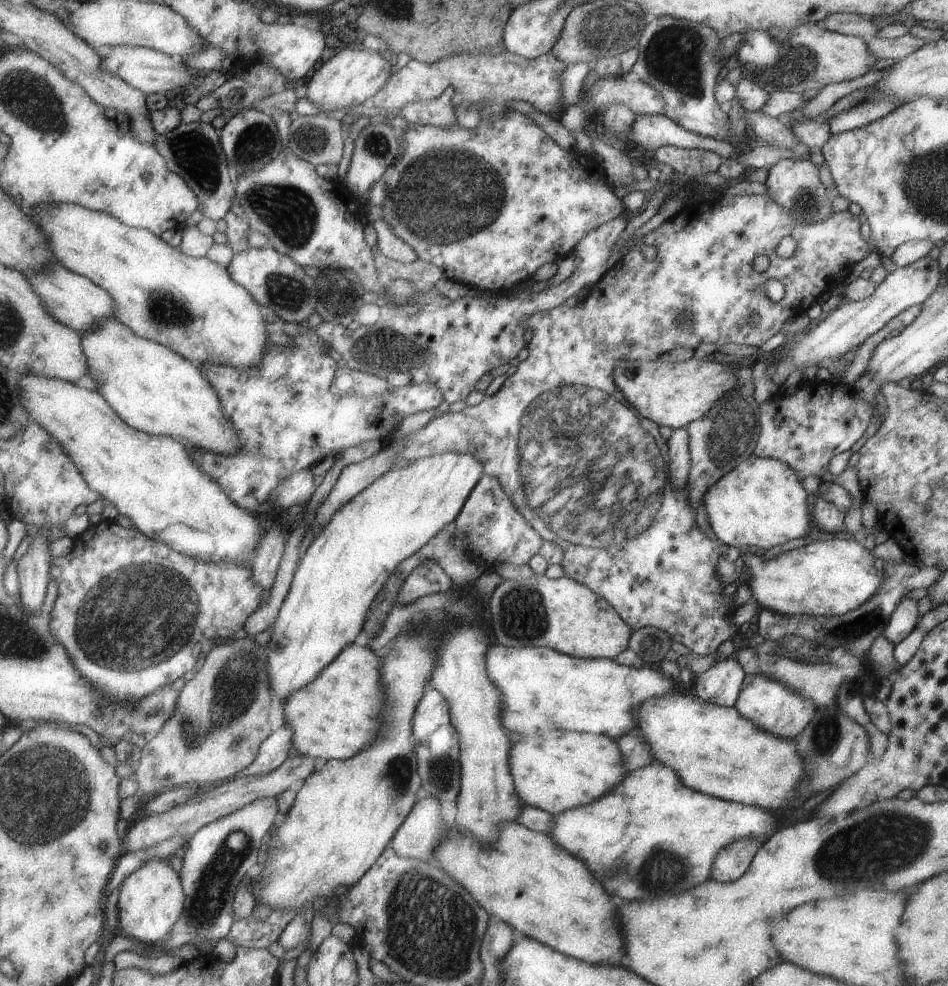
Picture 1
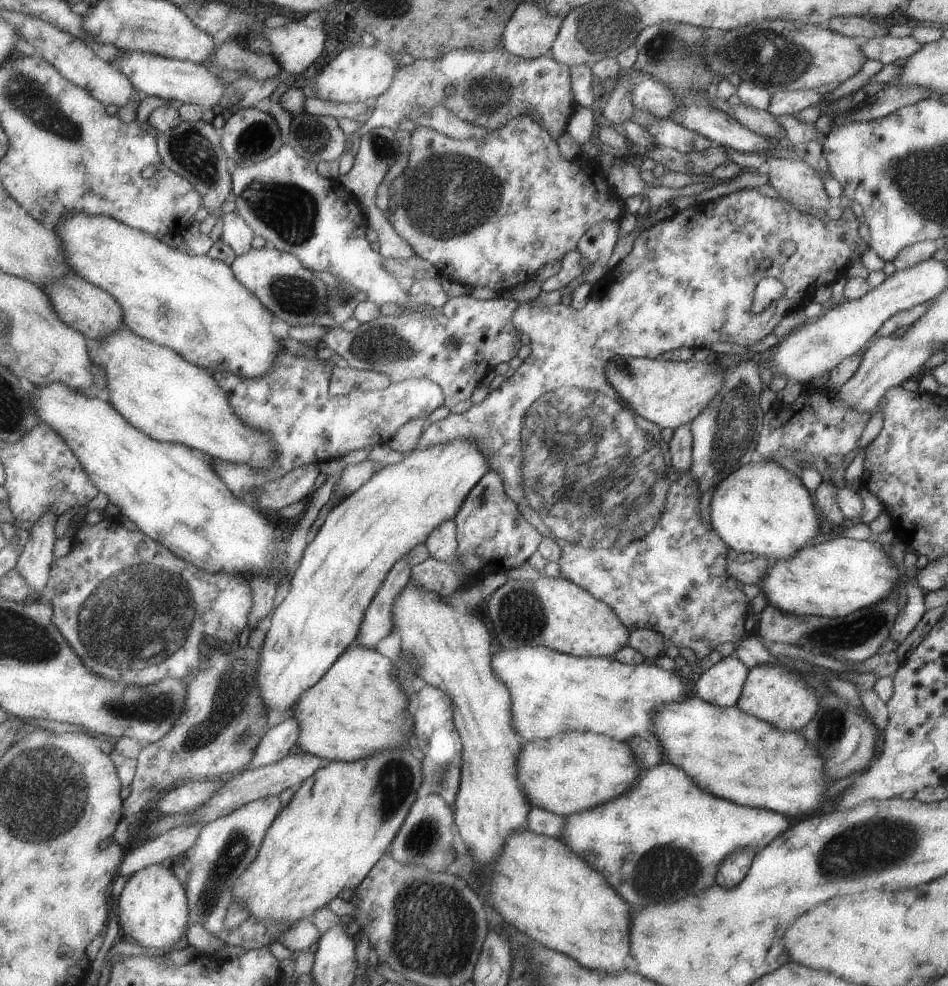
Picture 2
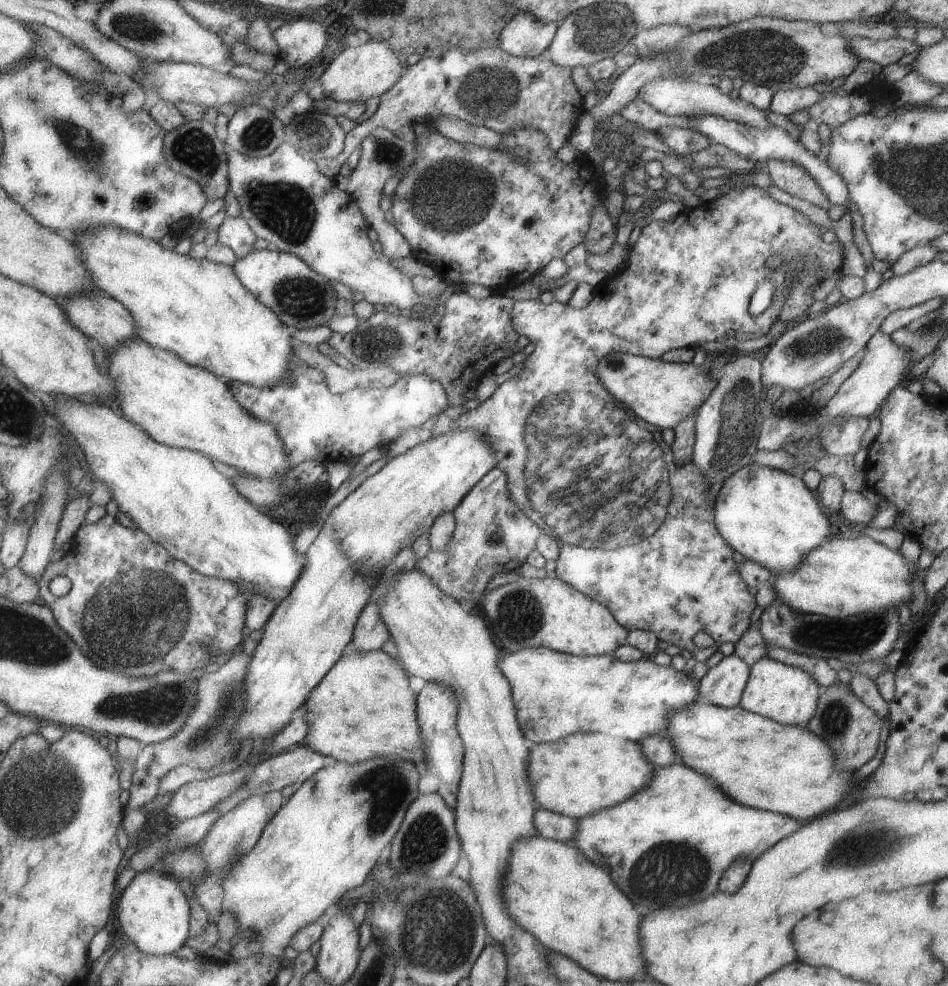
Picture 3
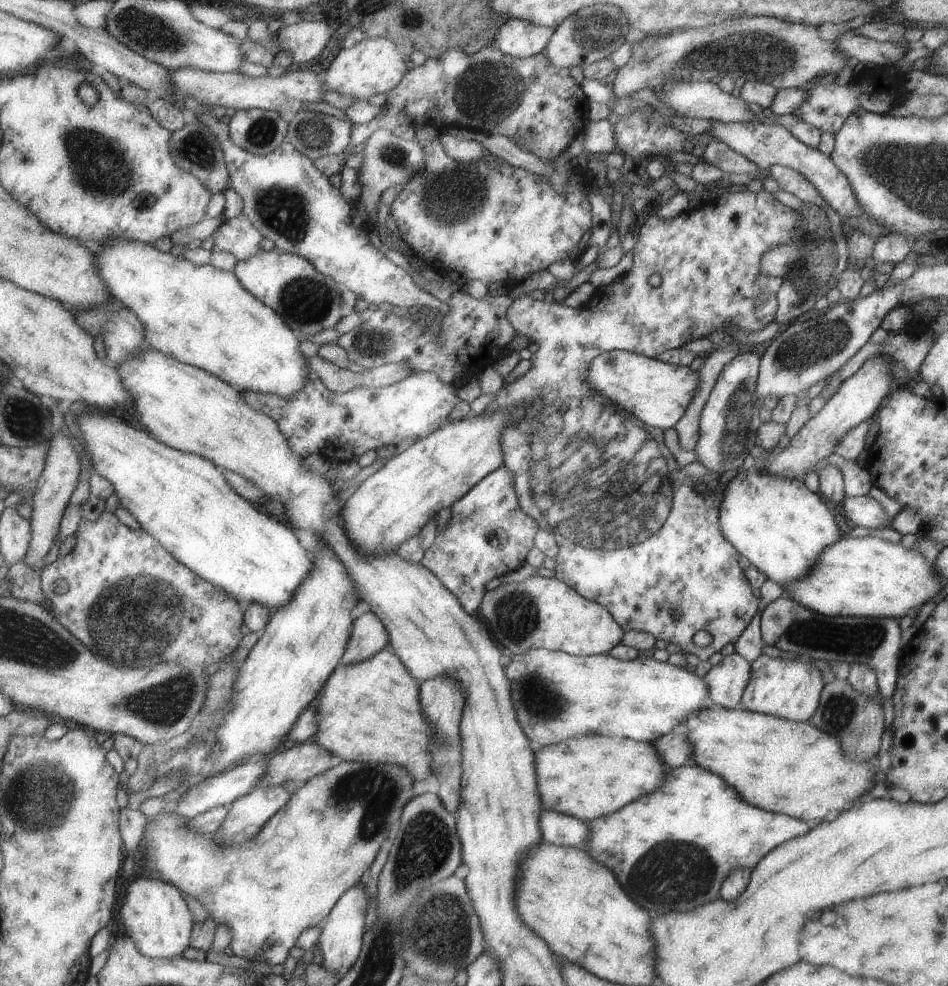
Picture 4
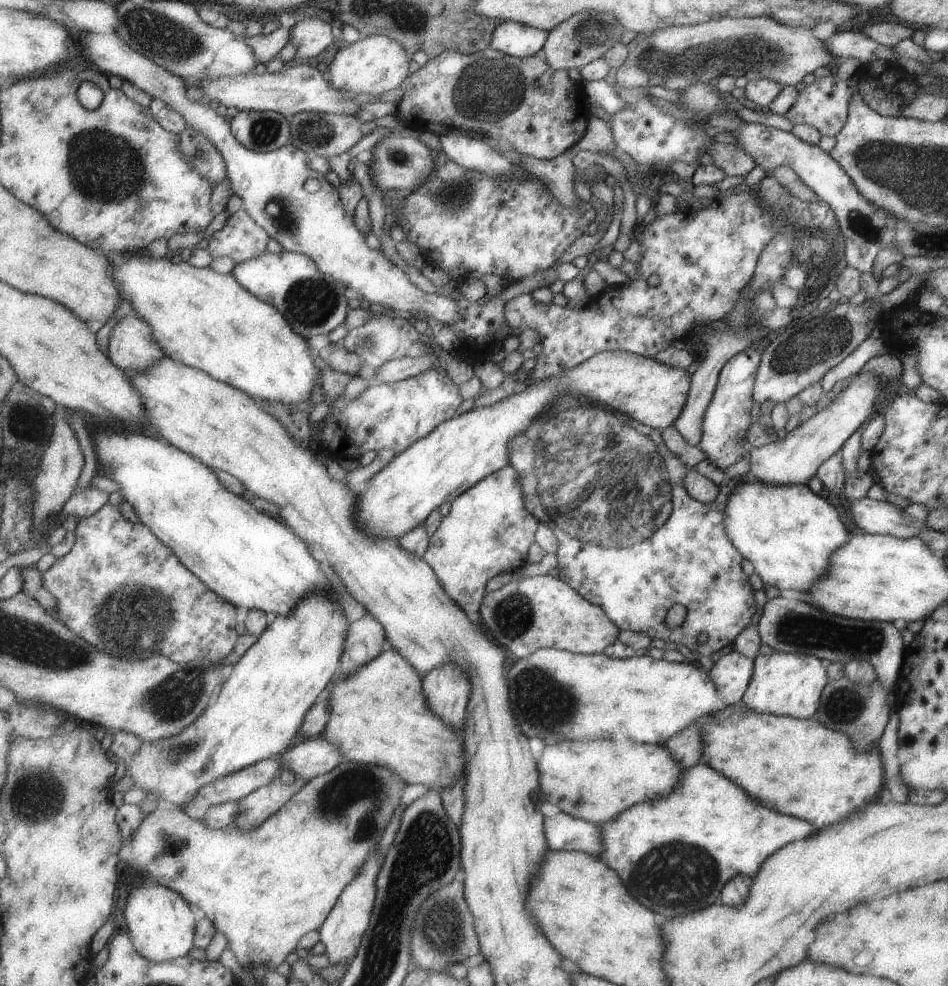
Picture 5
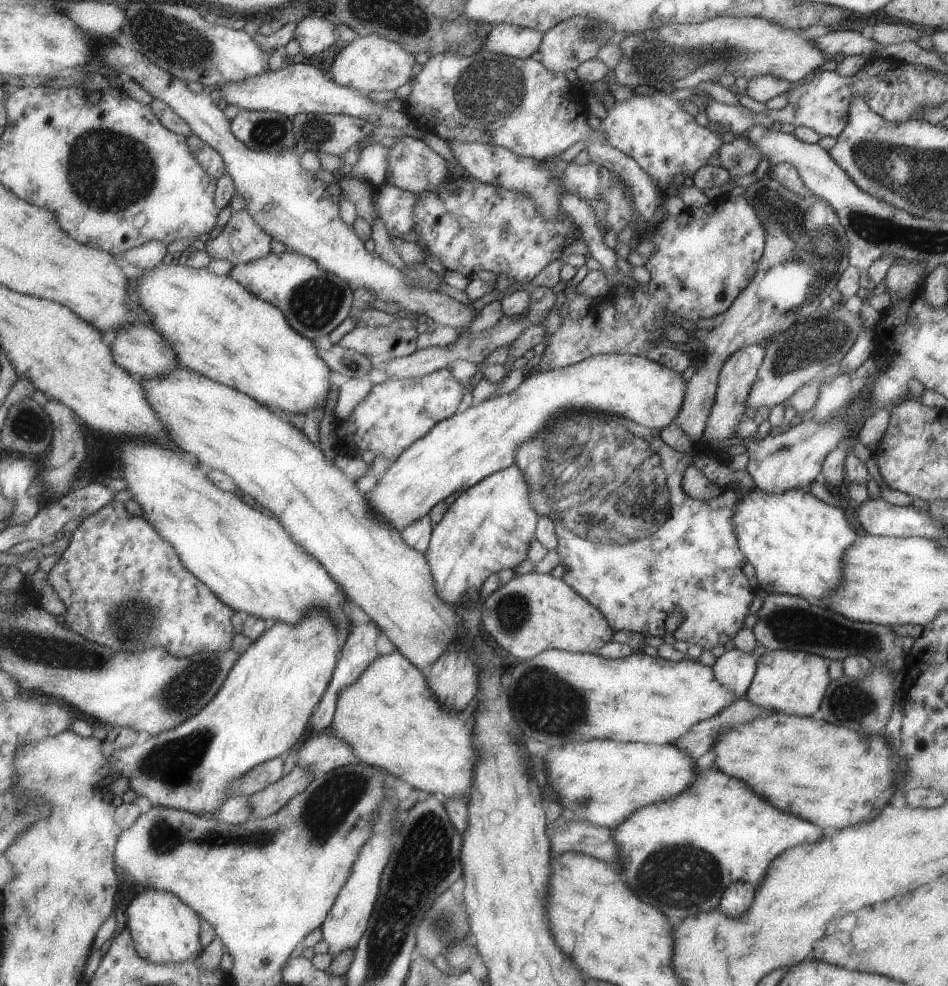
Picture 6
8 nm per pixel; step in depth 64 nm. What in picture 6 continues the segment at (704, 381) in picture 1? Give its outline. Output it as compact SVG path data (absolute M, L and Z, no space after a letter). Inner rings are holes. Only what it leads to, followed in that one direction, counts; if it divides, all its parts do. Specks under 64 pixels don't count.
M597 354L584 362L558 370L544 372L537 369L535 374L523 379L516 390L496 395L469 407L462 414L439 422L430 434L415 442L402 457L389 465L375 490L366 494L367 499L387 522L394 523L403 531L413 522L418 522L419 518L426 518L439 502L444 502L454 492L465 492L485 478L514 466L518 461L518 450L531 442L535 434L551 426L553 418L567 412L597 412L608 417L627 418L641 427L661 431L677 417L681 409L686 390L686 382L681 375L644 356L629 354Z

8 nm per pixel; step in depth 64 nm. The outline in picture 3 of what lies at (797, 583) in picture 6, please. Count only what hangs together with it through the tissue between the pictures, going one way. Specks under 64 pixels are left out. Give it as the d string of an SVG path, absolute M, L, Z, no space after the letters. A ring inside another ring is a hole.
M753 462L738 468L722 481L712 504L714 523L723 540L745 559L763 565L770 574L792 571L802 556L825 542L829 534L827 515L819 510L819 501L795 475Z

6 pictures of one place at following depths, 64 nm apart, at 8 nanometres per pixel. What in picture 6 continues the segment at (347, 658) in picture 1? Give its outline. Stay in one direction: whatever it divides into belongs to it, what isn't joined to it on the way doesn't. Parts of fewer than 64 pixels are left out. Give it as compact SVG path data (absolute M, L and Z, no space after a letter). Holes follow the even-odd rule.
M397 649L388 655L381 655L357 682L341 690L330 732L355 746L355 754L361 763L382 767L402 782L429 795L440 796L442 799L465 798L470 801L471 792L475 790L475 770L479 766L479 758L483 756L475 743L478 715L475 714L474 705L476 703L467 710L461 710L459 714L447 710L431 690L423 672Z

